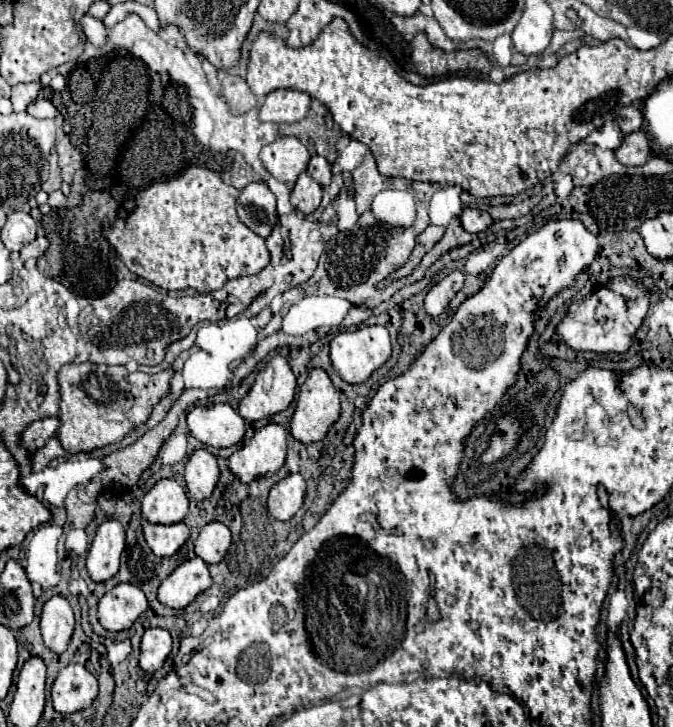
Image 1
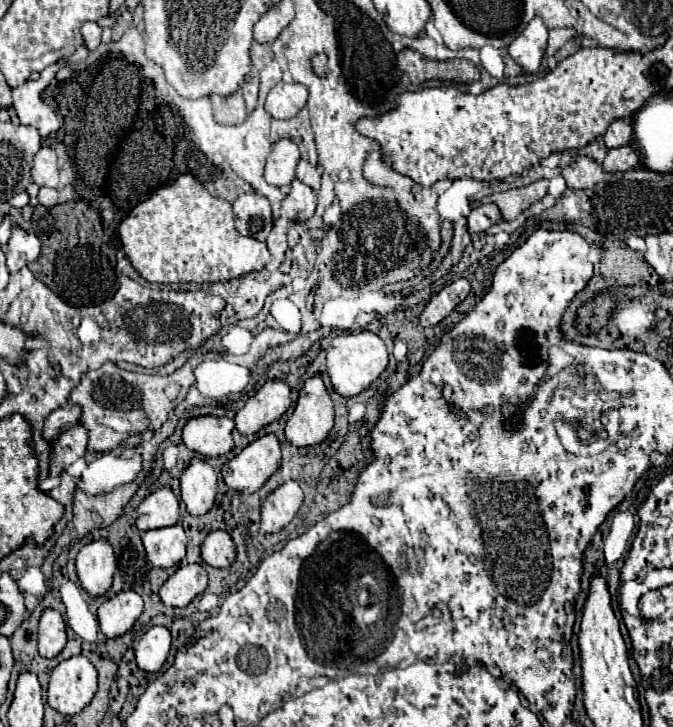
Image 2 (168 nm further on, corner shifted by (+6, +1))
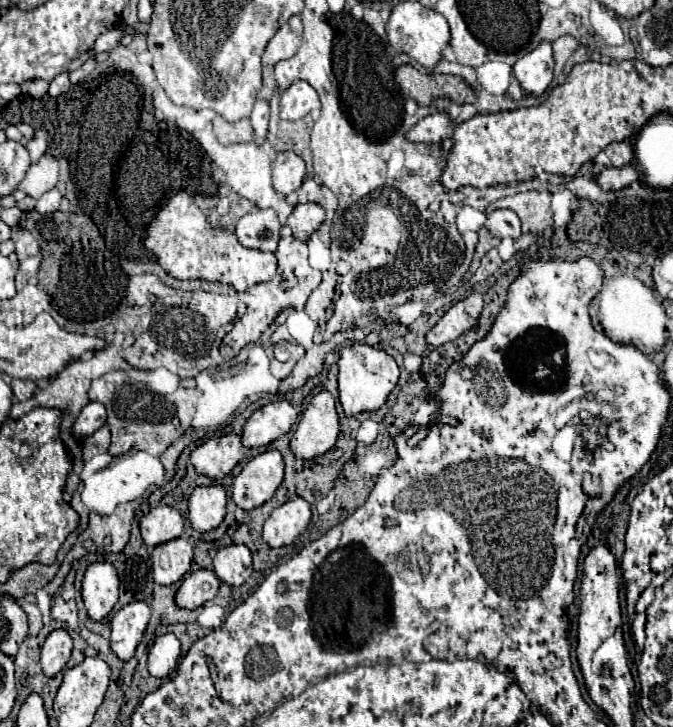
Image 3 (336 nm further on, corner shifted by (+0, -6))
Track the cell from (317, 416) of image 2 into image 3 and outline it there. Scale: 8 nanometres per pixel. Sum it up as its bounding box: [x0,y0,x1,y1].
[290,391,340,459]

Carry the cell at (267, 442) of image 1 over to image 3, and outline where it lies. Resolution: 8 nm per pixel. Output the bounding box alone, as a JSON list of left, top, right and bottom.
[230,449,284,509]

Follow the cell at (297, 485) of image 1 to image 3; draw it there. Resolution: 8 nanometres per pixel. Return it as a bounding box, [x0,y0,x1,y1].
[262,497,312,547]

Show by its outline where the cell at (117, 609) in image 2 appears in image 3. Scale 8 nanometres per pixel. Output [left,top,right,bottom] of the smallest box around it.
[110,601,150,661]

